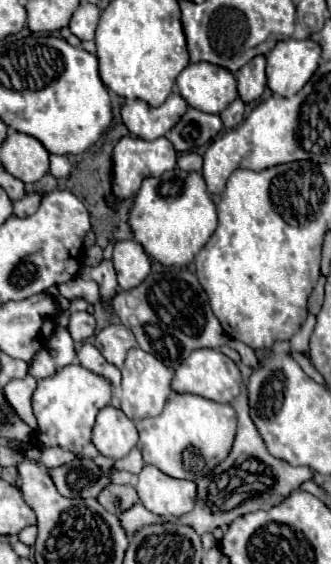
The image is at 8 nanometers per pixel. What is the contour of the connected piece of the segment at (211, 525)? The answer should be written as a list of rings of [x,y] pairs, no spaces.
[[[241,391],[239,399],[235,401],[235,411],[239,417],[237,435],[233,449],[225,461],[221,461],[209,475],[197,481],[197,499],[195,507],[179,517],[181,525],[189,525],[195,529],[197,535],[213,533],[217,527],[233,523],[237,517],[245,513],[253,513],[259,509],[271,509],[273,505],[281,503],[293,489],[297,489],[303,481],[309,481],[313,471],[309,467],[291,467],[289,463],[273,457],[261,435],[257,433],[247,407],[247,393]]]

